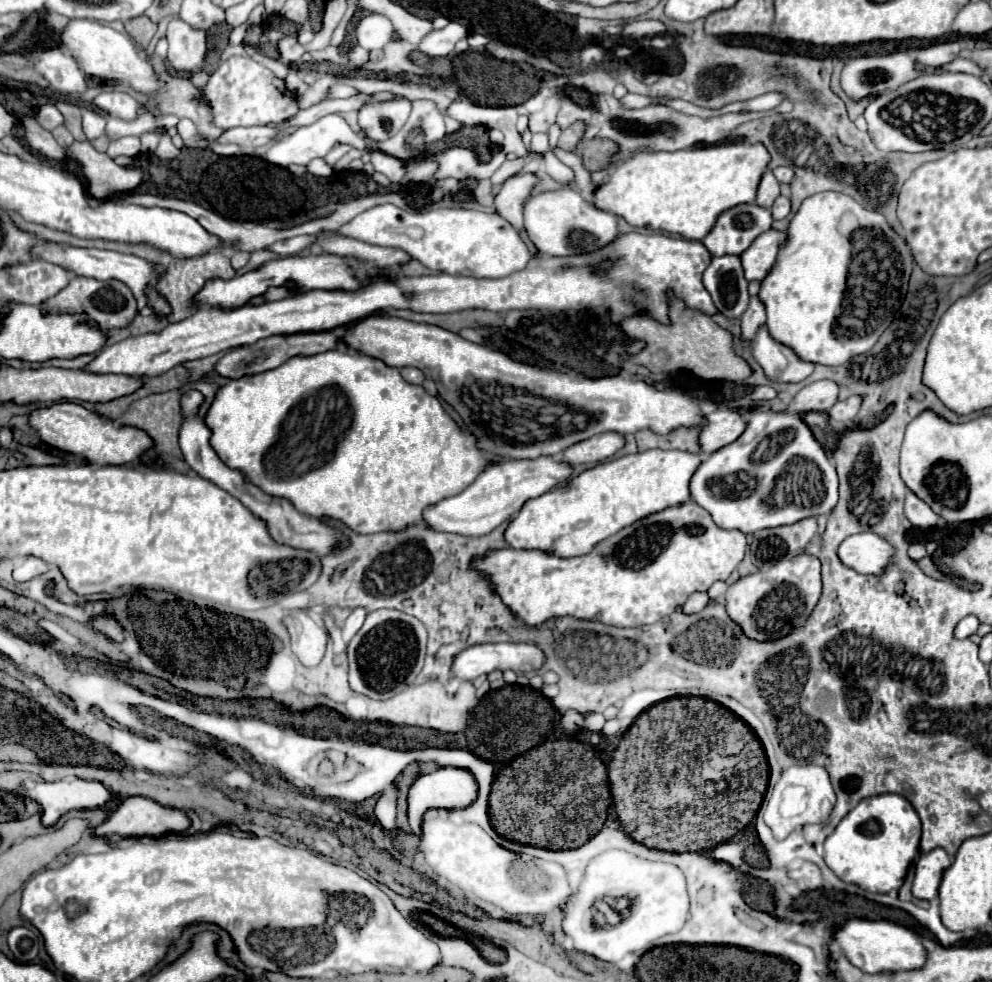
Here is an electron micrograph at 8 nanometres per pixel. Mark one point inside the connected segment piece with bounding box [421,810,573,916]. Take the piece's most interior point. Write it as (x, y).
(461, 851)

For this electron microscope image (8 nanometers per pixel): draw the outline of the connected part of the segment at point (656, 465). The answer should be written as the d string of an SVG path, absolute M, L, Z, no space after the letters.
M645 450L645 452L627 454L615 460L601 462L581 472L579 476L571 478L571 482L567 482L565 486L553 488L537 498L527 500L523 508L515 516L511 516L511 522L505 530L505 540L509 546L517 550L541 550L557 558L583 556L597 542L619 532L619 528L625 528L633 524L635 520L641 520L643 516L649 516L651 512L659 512L671 504L687 502L689 500L689 480L695 468L701 464L701 460L703 456L681 452L681 450Z

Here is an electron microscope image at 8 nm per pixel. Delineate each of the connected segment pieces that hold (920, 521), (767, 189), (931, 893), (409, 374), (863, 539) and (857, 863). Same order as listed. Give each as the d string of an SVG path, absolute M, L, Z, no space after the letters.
M909 492L907 500L905 500L905 516L913 526L917 526L921 530L937 528L941 524L941 518L923 500L919 500L913 492Z
M765 170L761 176L761 182L759 182L759 188L757 188L757 200L755 202L763 208L771 208L777 196L779 196L779 182L775 180L771 170Z
M935 848L927 854L921 854L915 866L913 896L923 900L933 900L937 896L941 874L949 864L951 864L951 856L943 848Z
M401 368L401 376L403 376L403 380L407 380L411 384L423 384L423 380L425 380L425 376L419 368Z
M859 532L847 536L839 544L837 556L841 564L853 568L859 574L881 576L895 562L895 548L875 532Z
M881 794L861 800L837 824L823 844L823 858L843 882L883 894L901 888L907 868L919 852L919 838L921 820L909 800L899 794Z

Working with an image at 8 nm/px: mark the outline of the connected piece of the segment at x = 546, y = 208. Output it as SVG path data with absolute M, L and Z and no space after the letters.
M571 188L541 192L531 196L525 204L523 216L525 216L527 238L537 246L537 250L549 256L571 256L571 254L595 252L611 244L619 236L617 216L593 208L587 200L581 198L579 192Z

